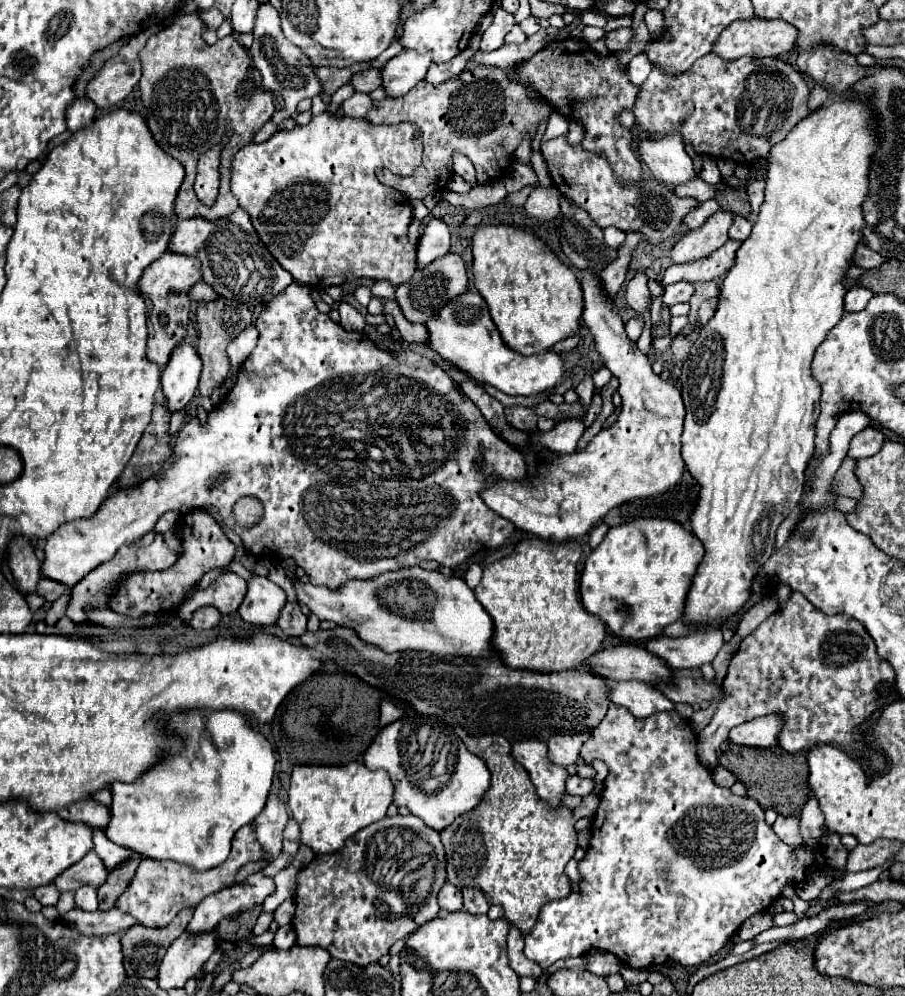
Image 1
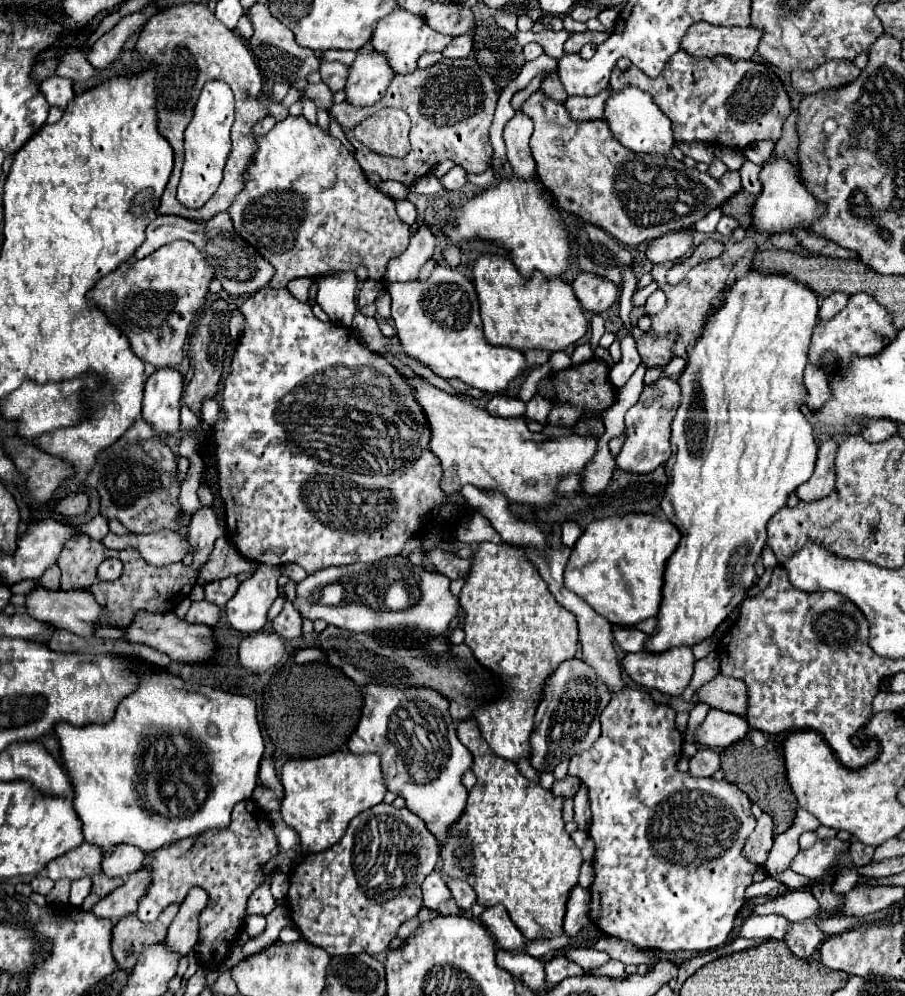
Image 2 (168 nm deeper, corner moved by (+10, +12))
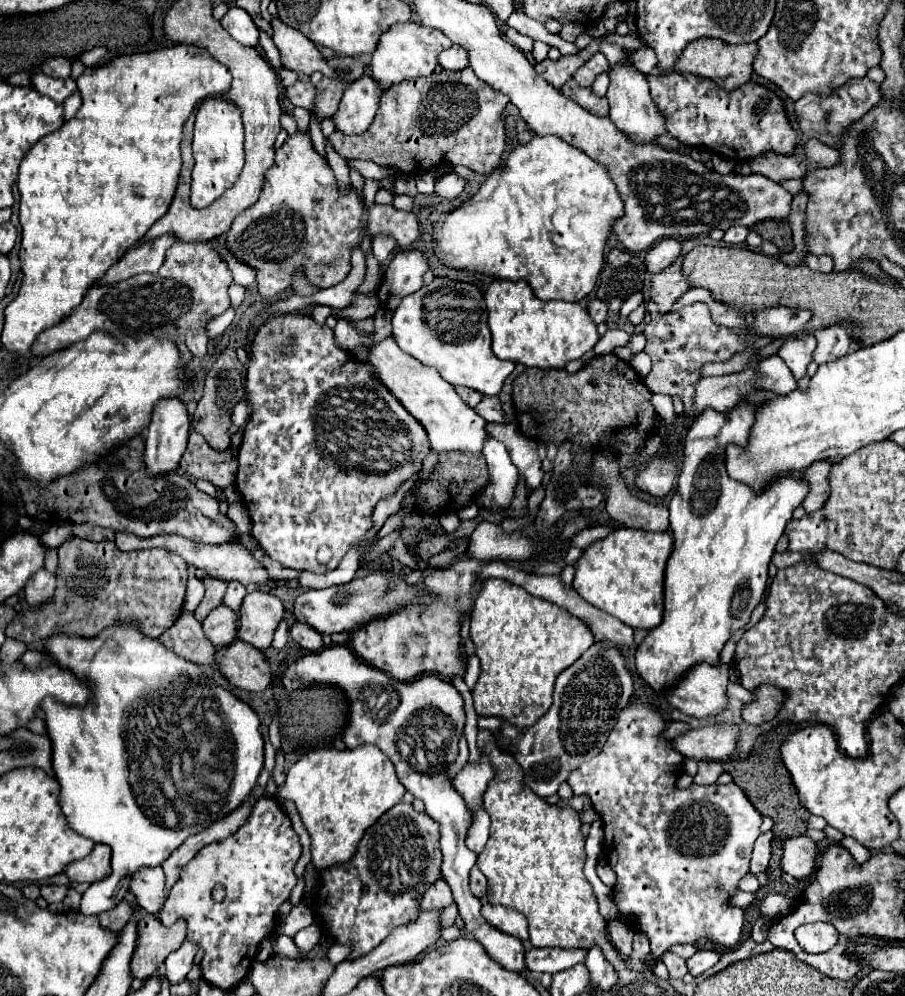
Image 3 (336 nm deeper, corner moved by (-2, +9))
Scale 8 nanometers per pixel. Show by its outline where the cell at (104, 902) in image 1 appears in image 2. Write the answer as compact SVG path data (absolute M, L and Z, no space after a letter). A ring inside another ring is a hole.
M103 873L93 875L91 893L89 893L89 897L83 901L83 905L81 905L83 911L91 911L91 907L93 907L101 897L105 897L109 891L121 887L121 883L123 883L121 877L107 877L107 875L103 875Z

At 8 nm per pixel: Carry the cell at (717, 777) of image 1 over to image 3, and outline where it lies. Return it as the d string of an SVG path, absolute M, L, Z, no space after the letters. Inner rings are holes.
M701 760L699 762L699 770L697 770L693 782L701 784L701 786L715 784L721 774L723 774L723 766L719 762L715 762L715 760Z

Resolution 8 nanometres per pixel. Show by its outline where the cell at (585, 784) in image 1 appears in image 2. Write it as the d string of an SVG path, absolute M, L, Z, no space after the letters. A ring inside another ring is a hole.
M567 775L565 779L557 779L551 787L551 791L561 797L573 797L577 793L577 789L579 789L579 779L573 775Z

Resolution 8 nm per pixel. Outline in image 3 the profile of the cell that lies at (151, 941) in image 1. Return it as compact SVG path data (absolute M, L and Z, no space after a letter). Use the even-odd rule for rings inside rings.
M145 914L139 920L137 950L131 958L131 974L139 980L147 980L157 972L165 958L179 950L187 934L185 922L177 922L165 928L153 914Z

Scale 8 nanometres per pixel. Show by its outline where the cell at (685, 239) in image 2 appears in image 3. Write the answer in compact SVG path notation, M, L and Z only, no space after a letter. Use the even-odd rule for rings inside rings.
M673 238L669 240L659 240L657 244L653 244L647 254L645 254L645 266L651 274L657 274L661 270L665 270L677 256L681 254L681 244Z

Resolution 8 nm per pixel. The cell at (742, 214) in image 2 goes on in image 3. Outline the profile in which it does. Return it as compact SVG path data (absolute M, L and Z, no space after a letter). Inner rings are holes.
M761 222L757 226L753 226L751 230L755 230L763 240L773 242L781 252L785 250L793 250L793 240L791 240L791 228L787 222Z

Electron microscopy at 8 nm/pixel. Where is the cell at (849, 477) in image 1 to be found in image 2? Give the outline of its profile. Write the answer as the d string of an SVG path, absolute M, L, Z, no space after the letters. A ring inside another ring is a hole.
M827 439L819 443L815 471L809 481L797 487L797 495L801 501L815 501L827 497L835 489L835 455L837 455L837 441Z

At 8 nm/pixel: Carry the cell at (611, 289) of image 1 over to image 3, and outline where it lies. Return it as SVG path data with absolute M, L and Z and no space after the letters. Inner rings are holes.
M597 298L589 300L587 312L589 312L589 316L591 316L591 320L593 320L595 324L605 322L605 318L607 318L607 306L605 306L601 300L597 300Z

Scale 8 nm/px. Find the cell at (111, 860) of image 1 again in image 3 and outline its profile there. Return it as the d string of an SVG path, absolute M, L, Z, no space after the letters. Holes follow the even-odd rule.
M161 866L153 868L153 870L141 870L141 874L137 874L137 878L133 878L133 886L131 892L137 898L137 904L147 910L149 914L157 914L167 898L167 890L165 890L165 874L161 870Z

